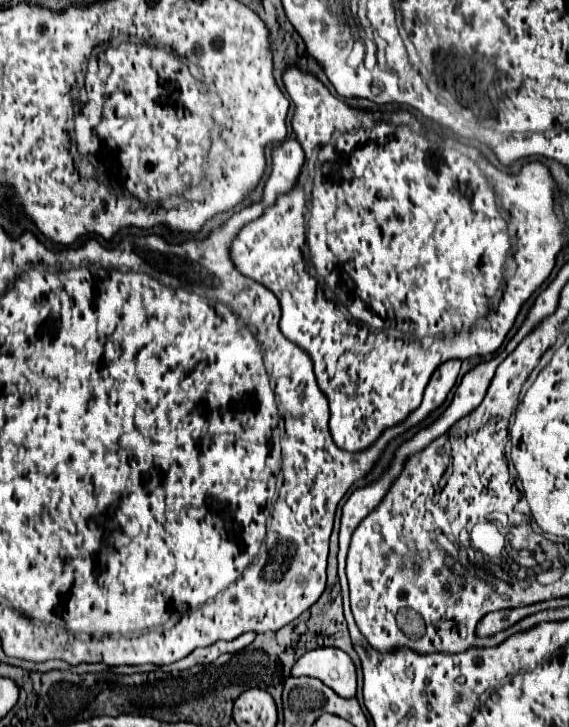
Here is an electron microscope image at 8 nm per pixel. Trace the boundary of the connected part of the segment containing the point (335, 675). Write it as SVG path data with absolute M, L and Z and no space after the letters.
M316 648L312 652L306 652L294 664L292 676L318 678L342 698L356 696L356 666L352 658L340 648Z

